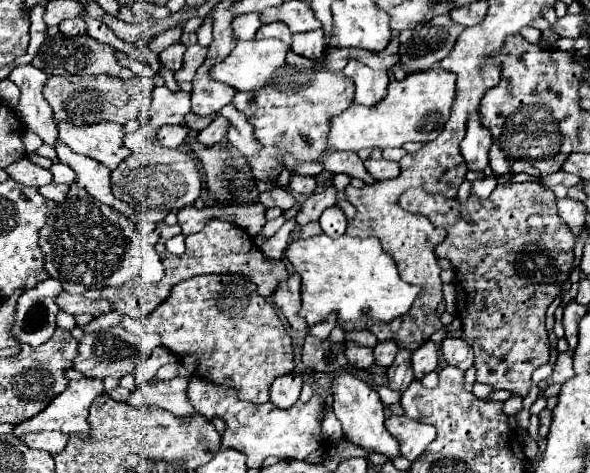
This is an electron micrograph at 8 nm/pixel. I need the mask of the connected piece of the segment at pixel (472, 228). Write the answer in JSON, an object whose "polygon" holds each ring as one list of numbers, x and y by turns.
{"polygon":[[506,181,500,183,486,199,470,195,462,203,458,197,448,199,414,187,404,191,398,203,402,209,420,213,428,217,432,225,446,229,446,239,434,253,448,259,456,269,456,315,462,321,462,339,474,349,476,381,486,383,492,389,506,389,512,395,526,397,532,387,532,373,550,359,546,309,562,291,574,261,574,235,556,213,556,197,536,181]]}

